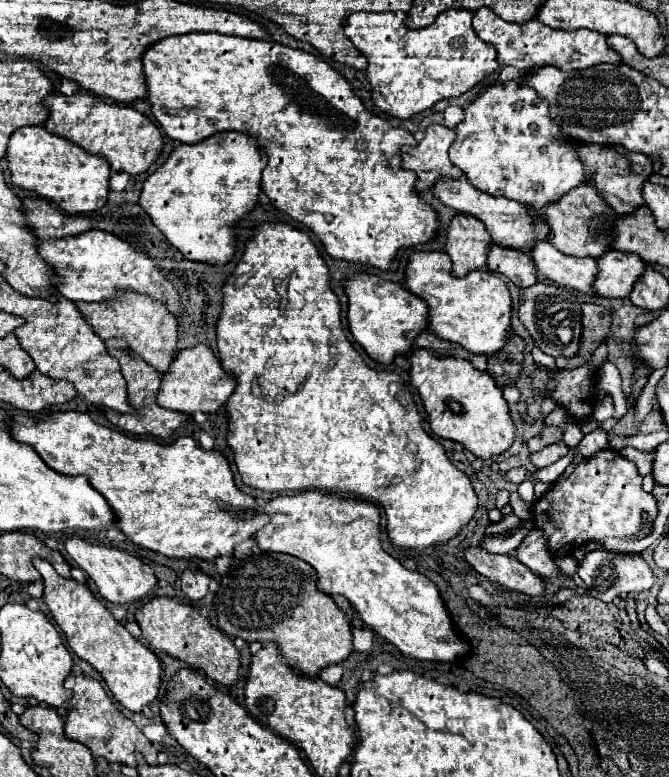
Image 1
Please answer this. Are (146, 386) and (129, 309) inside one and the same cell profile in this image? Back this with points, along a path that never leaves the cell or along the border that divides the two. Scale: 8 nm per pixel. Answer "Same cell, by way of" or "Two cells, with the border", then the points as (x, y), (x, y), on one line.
Two cells, with the border (105, 341), (109, 338), (125, 340), (129, 348), (136, 355), (139, 355), (161, 375)

